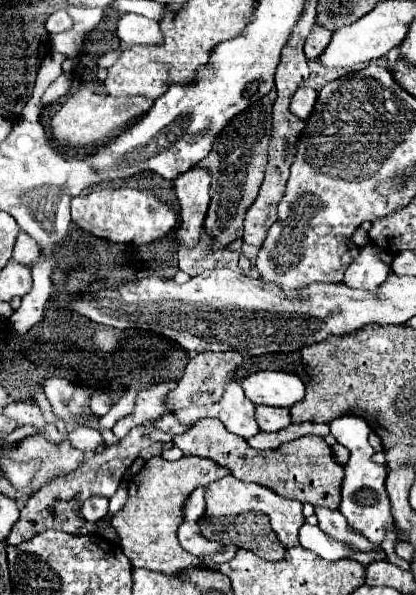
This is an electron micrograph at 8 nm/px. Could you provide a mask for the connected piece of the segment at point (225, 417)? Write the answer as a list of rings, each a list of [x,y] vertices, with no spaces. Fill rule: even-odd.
[[[234,380],[226,384],[222,400],[198,408],[184,408],[174,414],[180,420],[180,424],[186,426],[192,426],[202,418],[218,418],[230,432],[242,438],[250,438],[260,432],[258,422],[254,418],[254,404],[244,396],[240,384]]]

